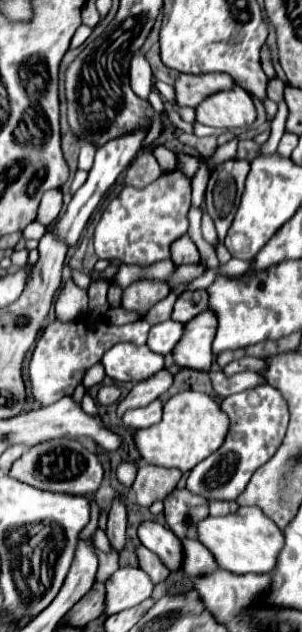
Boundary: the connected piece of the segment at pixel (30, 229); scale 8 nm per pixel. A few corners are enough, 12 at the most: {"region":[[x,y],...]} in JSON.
{"region":[[33,222],[23,230],[23,236],[39,240],[47,232],[41,222]]}

